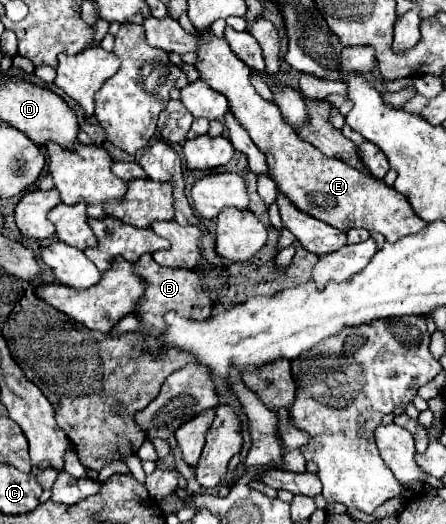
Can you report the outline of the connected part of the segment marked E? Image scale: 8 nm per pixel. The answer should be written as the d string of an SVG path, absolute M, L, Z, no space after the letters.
M210 28L202 30L196 34L196 38L200 40L198 42L198 48L196 48L196 70L200 72L200 80L204 80L212 90L220 92L222 96L226 96L228 100L228 108L230 112L234 114L234 118L240 122L240 126L244 126L248 130L248 136L252 138L252 142L266 154L268 158L268 168L270 168L270 178L276 182L278 190L284 192L294 206L298 206L302 212L346 232L350 230L352 226L356 228L366 228L366 230L374 230L374 232L380 232L386 236L386 242L396 242L400 240L402 236L408 236L408 234L416 234L420 230L424 230L428 226L428 222L424 222L422 218L418 218L410 206L410 202L406 200L406 196L402 196L400 192L396 192L394 188L386 186L382 180L366 174L366 172L360 172L348 164L344 164L342 160L336 160L336 158L328 158L324 156L318 148L314 148L312 144L304 142L296 130L292 126L288 126L278 110L278 106L274 102L268 102L264 100L256 90L254 86L250 84L250 68L234 56L232 48L228 46L226 38L216 38L212 36Z

